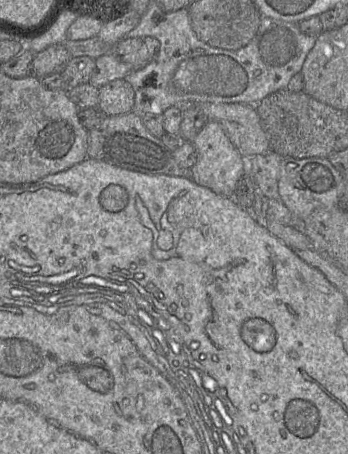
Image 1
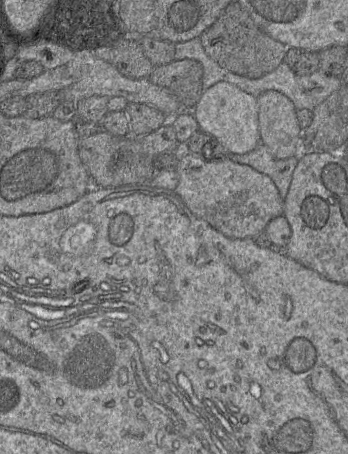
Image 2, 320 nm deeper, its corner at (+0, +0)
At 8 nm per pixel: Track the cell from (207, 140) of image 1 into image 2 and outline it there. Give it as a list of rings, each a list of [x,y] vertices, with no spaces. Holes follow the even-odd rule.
[[[180,151],[175,170],[179,175],[179,183],[174,192],[197,218],[204,220],[228,238],[253,239],[265,231],[273,218],[283,215],[284,202],[274,182],[250,166],[235,163],[228,157],[208,161],[198,155]]]

